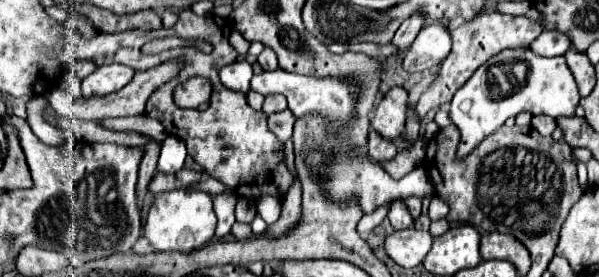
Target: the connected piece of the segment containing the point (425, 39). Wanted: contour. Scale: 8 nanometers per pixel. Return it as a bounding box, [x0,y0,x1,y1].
[404,22,452,72]

